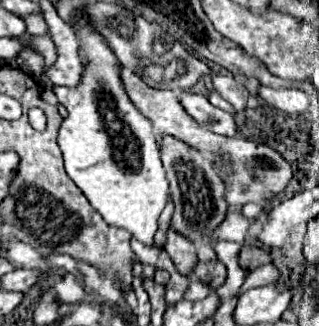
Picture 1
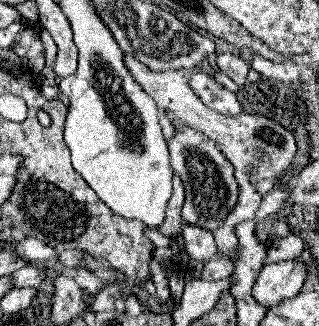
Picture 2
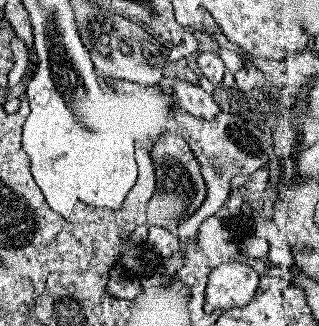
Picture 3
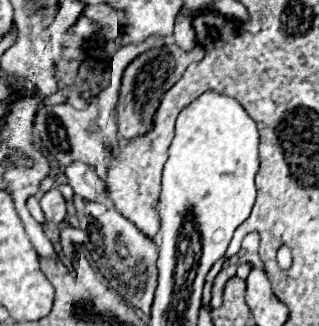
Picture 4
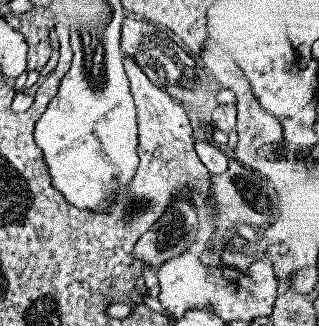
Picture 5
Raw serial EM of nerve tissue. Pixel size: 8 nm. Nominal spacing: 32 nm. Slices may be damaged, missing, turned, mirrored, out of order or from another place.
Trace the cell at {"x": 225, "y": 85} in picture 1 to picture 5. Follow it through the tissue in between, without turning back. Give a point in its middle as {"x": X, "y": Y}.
{"x": 224, "y": 119}

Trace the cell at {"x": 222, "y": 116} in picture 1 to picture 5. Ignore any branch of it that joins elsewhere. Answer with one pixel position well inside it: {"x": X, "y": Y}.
{"x": 216, "y": 162}

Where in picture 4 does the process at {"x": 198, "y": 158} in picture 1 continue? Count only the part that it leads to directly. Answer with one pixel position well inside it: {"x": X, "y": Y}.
{"x": 146, "y": 81}

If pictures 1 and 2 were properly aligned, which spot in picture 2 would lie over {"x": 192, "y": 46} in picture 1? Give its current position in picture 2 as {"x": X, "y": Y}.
{"x": 193, "y": 23}

